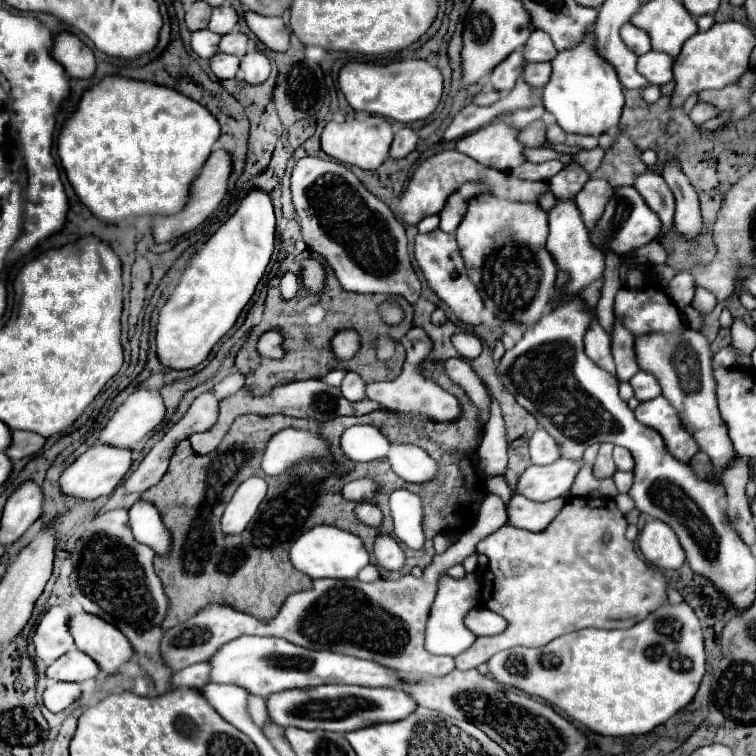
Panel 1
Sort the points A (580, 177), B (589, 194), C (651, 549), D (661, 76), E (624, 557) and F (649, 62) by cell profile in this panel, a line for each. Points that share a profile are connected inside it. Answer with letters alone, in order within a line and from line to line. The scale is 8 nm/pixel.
A
B
C
D F
E

